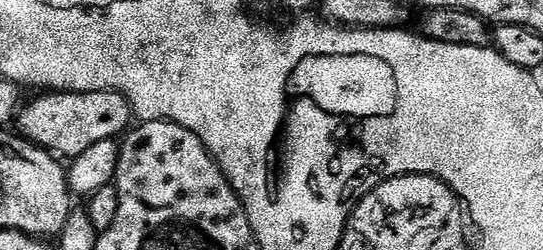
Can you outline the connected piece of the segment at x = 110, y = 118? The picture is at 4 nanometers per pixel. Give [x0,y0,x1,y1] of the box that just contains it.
[17,90,134,160]

